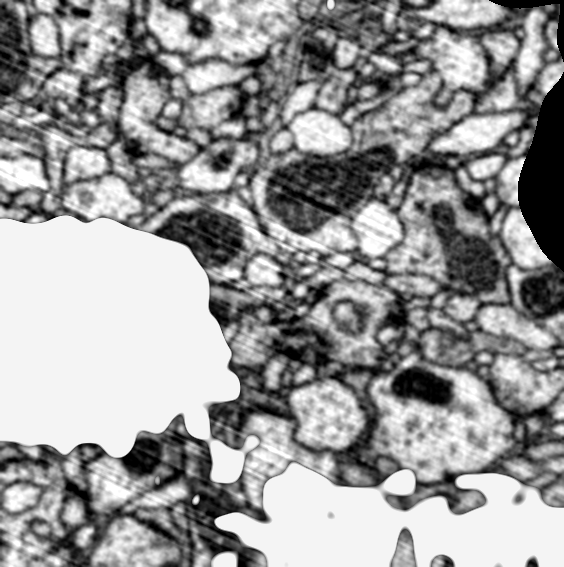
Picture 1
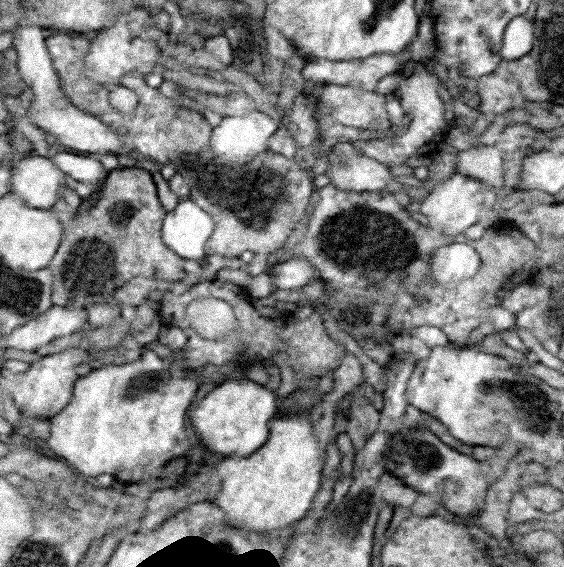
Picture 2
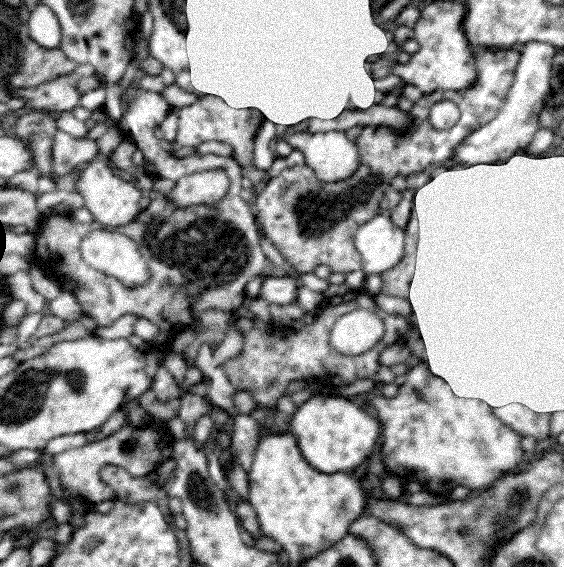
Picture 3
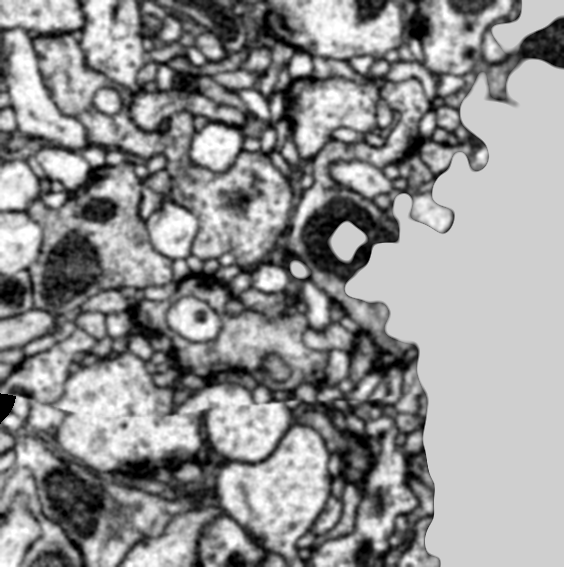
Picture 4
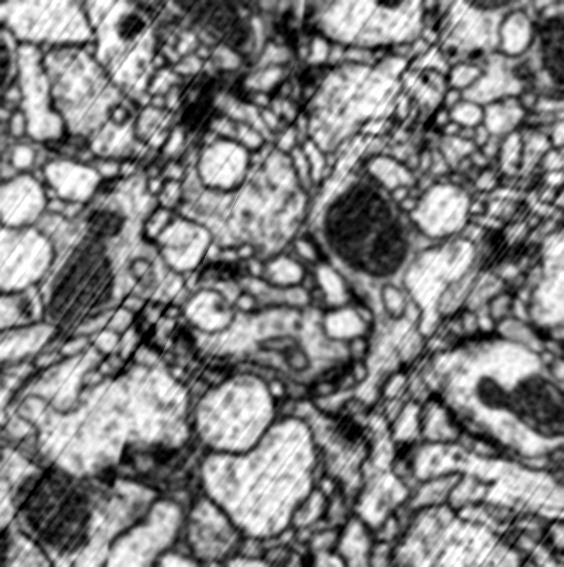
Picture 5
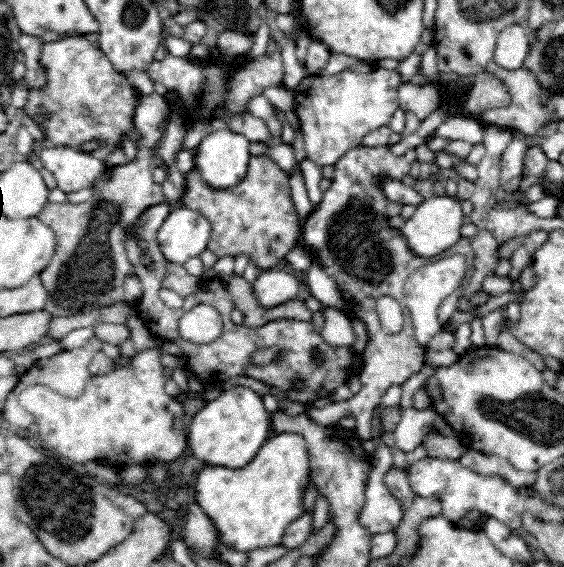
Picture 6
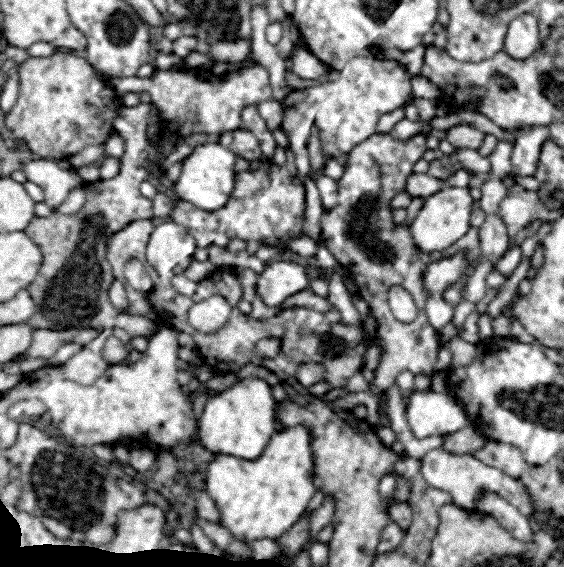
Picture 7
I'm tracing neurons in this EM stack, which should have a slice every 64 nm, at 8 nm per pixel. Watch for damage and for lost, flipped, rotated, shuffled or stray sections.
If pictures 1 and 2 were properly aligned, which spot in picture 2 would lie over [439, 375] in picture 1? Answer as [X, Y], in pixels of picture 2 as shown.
[124, 375]

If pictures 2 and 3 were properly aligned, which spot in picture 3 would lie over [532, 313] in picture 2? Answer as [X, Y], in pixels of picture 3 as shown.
[27, 299]

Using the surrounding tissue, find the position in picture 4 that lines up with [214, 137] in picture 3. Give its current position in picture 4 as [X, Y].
[338, 122]

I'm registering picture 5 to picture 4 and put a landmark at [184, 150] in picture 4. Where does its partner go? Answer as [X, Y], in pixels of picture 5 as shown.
[195, 162]

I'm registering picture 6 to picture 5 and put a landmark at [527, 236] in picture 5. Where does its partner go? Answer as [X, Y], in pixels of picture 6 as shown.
[523, 247]

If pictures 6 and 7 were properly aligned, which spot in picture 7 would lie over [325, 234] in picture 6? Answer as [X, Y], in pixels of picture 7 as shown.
[337, 221]

